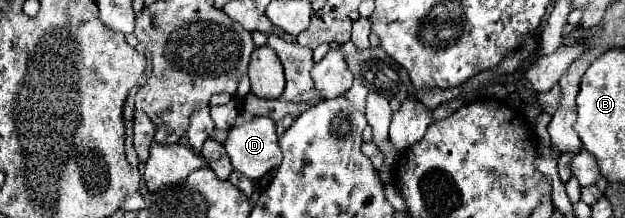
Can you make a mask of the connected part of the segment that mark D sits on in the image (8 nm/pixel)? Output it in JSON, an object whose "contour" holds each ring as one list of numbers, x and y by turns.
{"contour":[[253,117,241,127,233,127,225,141,233,169,251,179,263,177,281,163,275,121,271,117]]}

